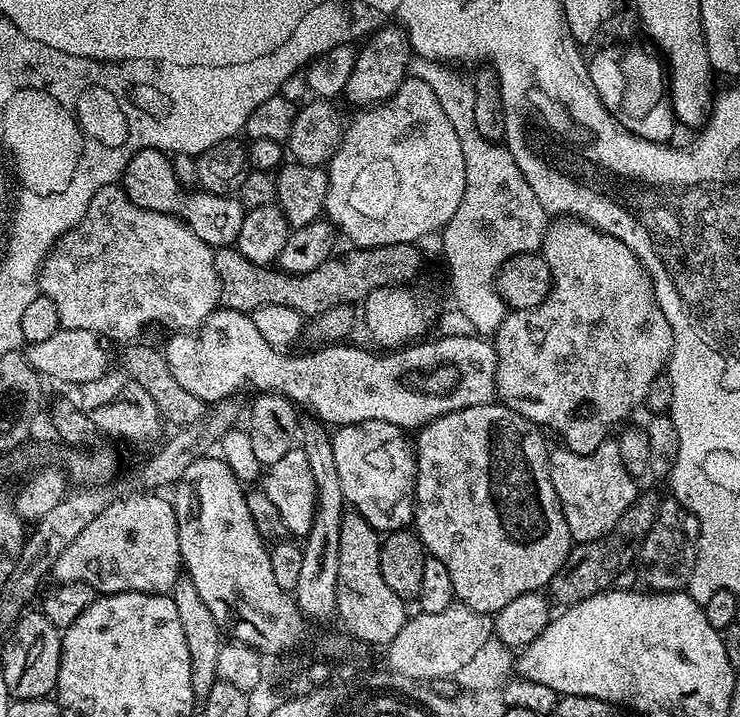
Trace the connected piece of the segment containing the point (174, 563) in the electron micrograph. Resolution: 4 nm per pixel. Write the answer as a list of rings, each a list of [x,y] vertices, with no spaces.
[[[160,494],[124,496],[103,510],[90,526],[83,530],[70,546],[66,547],[51,570],[51,579],[60,584],[85,584],[97,593],[155,592],[171,593],[182,576],[182,561],[178,546],[178,522],[171,499],[163,500]]]

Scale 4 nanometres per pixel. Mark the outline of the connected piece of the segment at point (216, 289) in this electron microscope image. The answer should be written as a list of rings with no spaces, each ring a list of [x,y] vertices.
[[[119,183],[107,184],[105,188],[98,190],[98,194],[94,194],[94,198],[83,218],[67,234],[61,236],[56,241],[55,248],[48,253],[48,258],[44,261],[44,267],[40,270],[38,288],[46,298],[50,298],[50,302],[54,302],[54,306],[58,310],[61,328],[92,331],[93,334],[108,342],[111,342],[110,340],[128,340],[124,342],[132,342],[139,337],[136,335],[148,323],[165,324],[166,327],[172,328],[168,330],[195,330],[211,312],[216,311],[220,304],[220,283],[218,282],[218,274],[214,270],[215,257],[213,245],[202,242],[198,238],[198,234],[194,234],[194,230],[187,228],[176,217],[167,216],[154,210],[146,210],[142,206],[134,206],[134,202],[130,202],[130,198]]]

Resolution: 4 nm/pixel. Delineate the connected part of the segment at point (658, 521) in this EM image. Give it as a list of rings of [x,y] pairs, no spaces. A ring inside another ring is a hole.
[[[675,498],[661,499],[658,518],[654,518],[654,526],[650,526],[650,534],[639,550],[638,568],[640,564],[643,587],[653,592],[678,592],[687,589],[694,574],[699,537],[698,518],[694,518],[694,514],[681,506]]]

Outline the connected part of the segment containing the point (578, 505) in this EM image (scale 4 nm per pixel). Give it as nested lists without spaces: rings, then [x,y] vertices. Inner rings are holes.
[[[612,438],[602,441],[597,448],[593,447],[585,456],[571,447],[553,447],[548,454],[548,473],[566,518],[566,526],[576,544],[588,544],[591,540],[605,536],[618,522],[618,518],[626,514],[638,495],[637,481],[626,474],[626,466],[622,466],[622,454]]]

